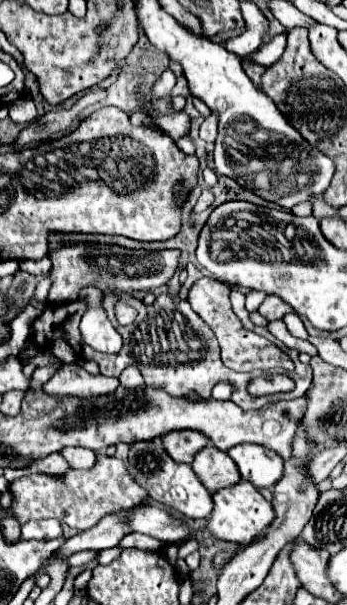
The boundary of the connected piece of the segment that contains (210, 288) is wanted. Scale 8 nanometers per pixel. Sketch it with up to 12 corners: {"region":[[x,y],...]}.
{"region":[[198,279],[188,303],[218,337],[232,371],[294,363],[274,343],[242,329],[226,283]]}

